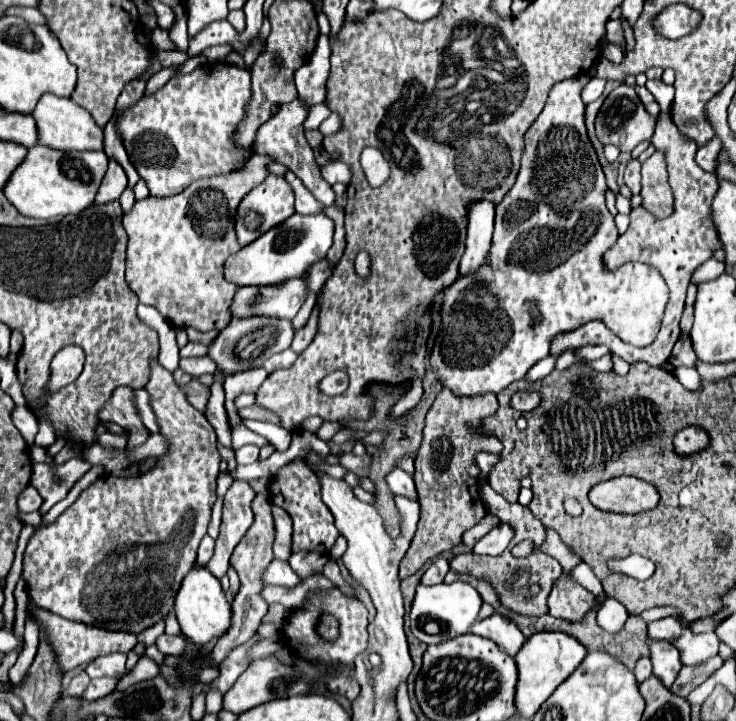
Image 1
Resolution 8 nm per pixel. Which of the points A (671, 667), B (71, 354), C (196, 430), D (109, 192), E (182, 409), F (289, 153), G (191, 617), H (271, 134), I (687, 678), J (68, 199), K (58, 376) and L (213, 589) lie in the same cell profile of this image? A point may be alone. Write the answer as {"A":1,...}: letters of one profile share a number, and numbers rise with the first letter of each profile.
{"A":1,"B":2,"C":3,"D":4,"E":3,"F":5,"G":6,"H":5,"I":7,"J":8,"K":2,"L":6}

